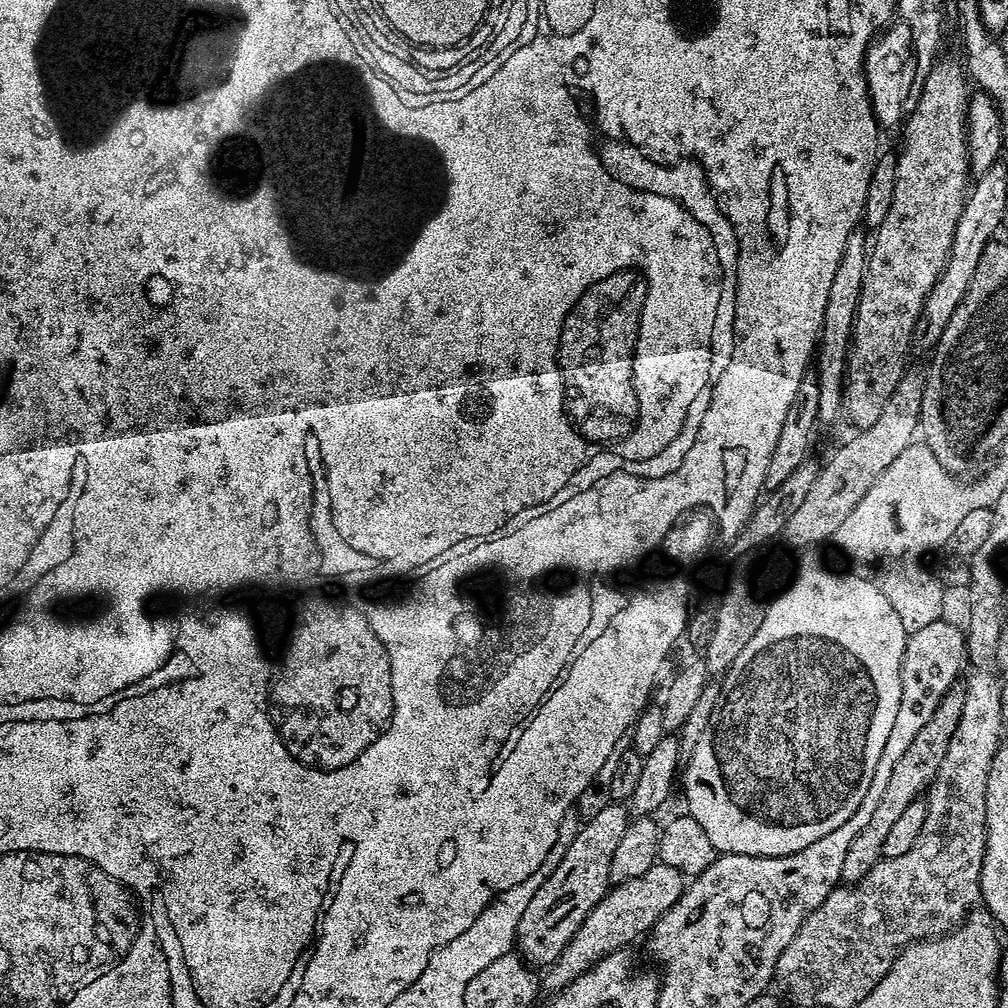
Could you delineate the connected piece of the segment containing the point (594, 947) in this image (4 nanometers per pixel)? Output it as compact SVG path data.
M659 862L652 864L651 868L646 870L644 875L639 875L638 878L621 880L615 883L583 920L577 932L570 938L566 950L562 950L562 954L558 954L558 958L553 964L547 965L545 972L548 973L542 976L543 991L552 994L566 987L574 978L583 974L585 970L593 968L603 956L609 956L611 952L627 949L631 940L649 933L656 921L660 919L661 914L678 900L685 887L686 880L682 872Z

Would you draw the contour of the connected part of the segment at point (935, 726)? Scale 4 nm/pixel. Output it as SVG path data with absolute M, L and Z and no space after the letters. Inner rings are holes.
M951 690L945 693L938 702L932 717L922 730L914 737L914 742L902 754L899 762L894 762L894 770L886 781L886 790L874 809L874 814L858 834L854 834L854 842L850 842L850 850L846 850L846 859L842 862L841 881L845 885L857 884L858 881L869 872L871 868L882 858L882 842L899 815L906 810L910 802L919 799L921 794L931 785L932 779L938 774L938 766L942 762L942 754L946 754L946 746L950 744L950 738L954 734L954 726L958 726L958 718L962 718L963 691Z

